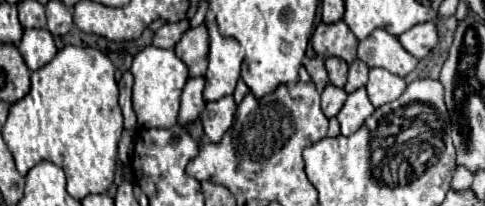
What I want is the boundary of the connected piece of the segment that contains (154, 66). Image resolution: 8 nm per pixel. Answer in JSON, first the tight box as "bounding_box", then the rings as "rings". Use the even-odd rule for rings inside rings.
{"bounding_box":[132,46,188,128],"rings":[[[146,46],[134,56],[132,68],[134,86],[132,86],[132,104],[138,116],[140,128],[172,128],[178,120],[180,94],[188,80],[186,64],[174,54],[174,50]]]}

